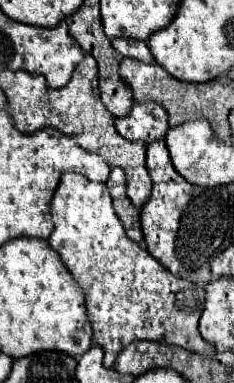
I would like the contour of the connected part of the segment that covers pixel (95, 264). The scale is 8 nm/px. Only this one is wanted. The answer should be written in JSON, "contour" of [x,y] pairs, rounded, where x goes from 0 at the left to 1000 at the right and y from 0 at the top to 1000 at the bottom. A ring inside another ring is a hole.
{"contour":[[[269,452],[218,525],[218,572],[235,582],[235,598],[209,619],[209,634],[226,640],[235,655],[252,655],[261,676],[278,681],[321,734],[338,734],[338,744],[355,749],[372,822],[397,854],[397,901],[432,901],[449,916],[440,953],[483,958],[491,932],[517,922],[517,911],[577,885],[731,896],[859,927],[919,922],[919,901],[885,896],[842,859],[868,812],[868,775],[876,775],[868,749],[799,728],[748,723],[679,681],[662,681],[628,650],[603,650],[577,629],[543,619],[500,556],[483,551],[474,509],[449,478],[380,473],[346,452]]]}

